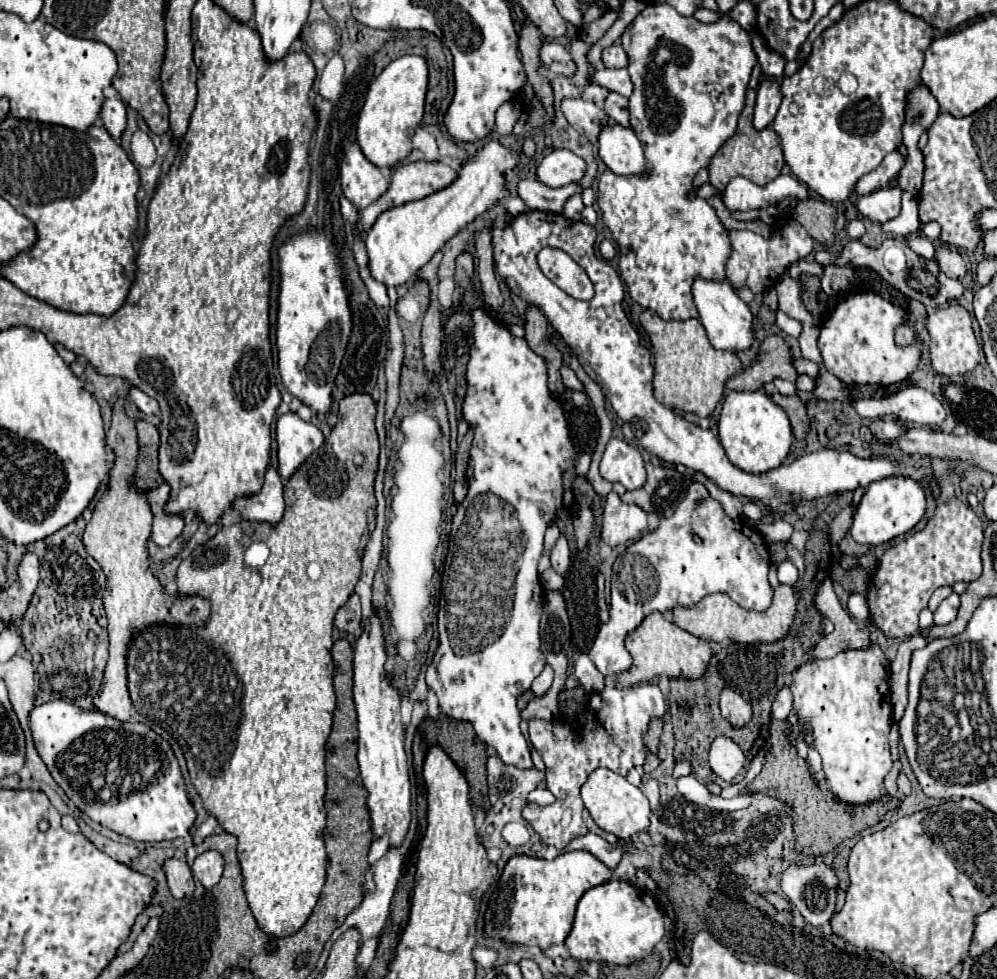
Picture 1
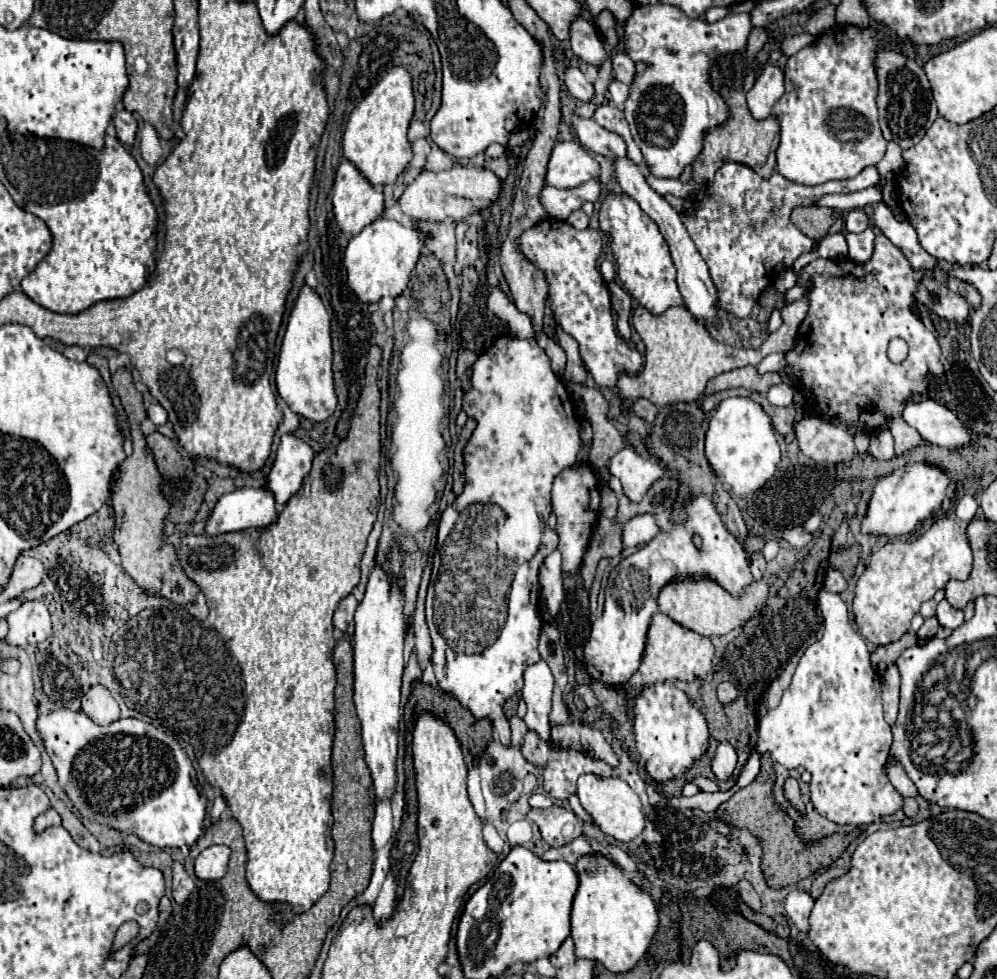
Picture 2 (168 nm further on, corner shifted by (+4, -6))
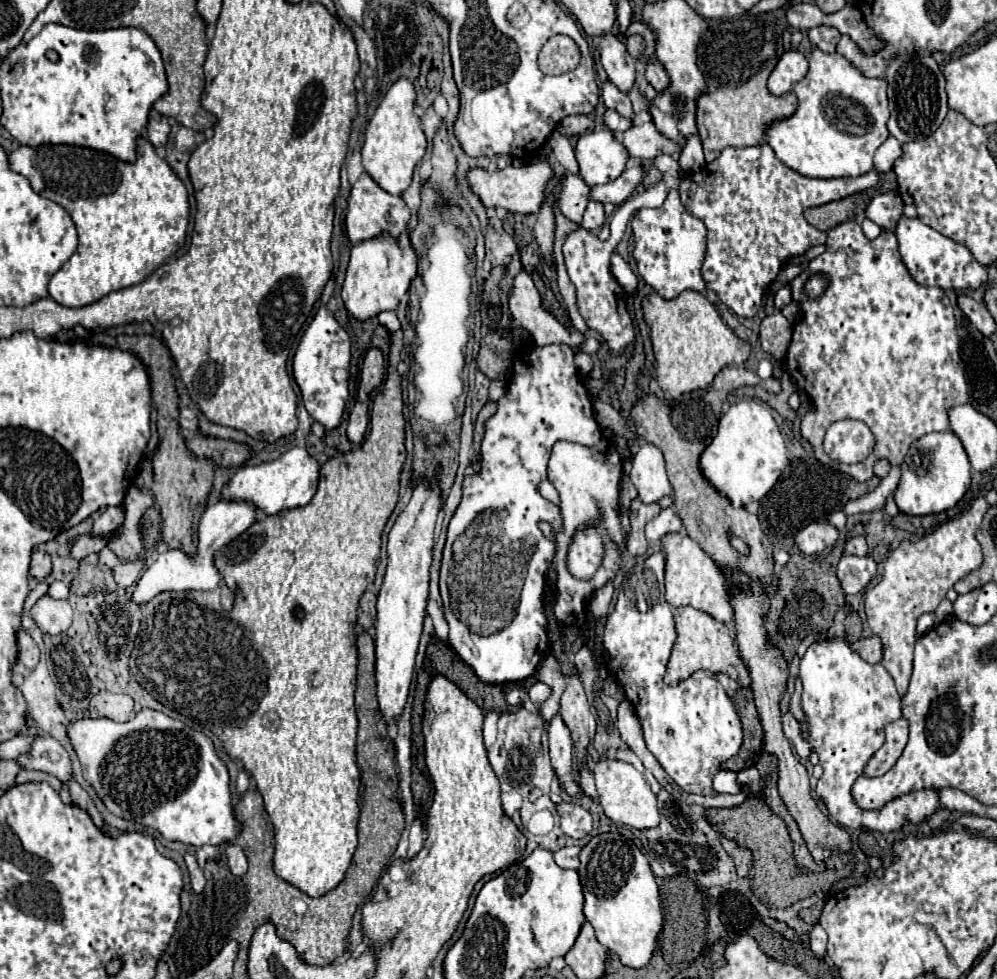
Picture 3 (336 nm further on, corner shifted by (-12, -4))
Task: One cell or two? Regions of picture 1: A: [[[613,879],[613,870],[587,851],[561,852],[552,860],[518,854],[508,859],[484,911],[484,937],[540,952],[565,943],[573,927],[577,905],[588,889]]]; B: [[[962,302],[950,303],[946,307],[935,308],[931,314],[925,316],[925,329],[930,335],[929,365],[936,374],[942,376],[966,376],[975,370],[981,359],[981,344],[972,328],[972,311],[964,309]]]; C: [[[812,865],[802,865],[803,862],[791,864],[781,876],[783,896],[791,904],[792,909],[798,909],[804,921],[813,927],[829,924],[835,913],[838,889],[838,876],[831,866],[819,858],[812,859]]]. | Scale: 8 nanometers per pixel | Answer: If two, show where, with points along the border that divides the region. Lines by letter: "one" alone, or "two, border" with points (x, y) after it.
A: one
B: one
C: one

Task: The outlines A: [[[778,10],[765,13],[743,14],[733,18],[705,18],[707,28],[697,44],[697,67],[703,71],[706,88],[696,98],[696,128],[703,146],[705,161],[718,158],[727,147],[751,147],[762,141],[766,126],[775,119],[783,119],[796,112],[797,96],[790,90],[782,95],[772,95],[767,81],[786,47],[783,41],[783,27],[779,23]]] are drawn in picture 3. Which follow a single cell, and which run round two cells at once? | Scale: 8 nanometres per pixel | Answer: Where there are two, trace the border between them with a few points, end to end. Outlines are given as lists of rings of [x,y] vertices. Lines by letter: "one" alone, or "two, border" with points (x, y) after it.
A: one

